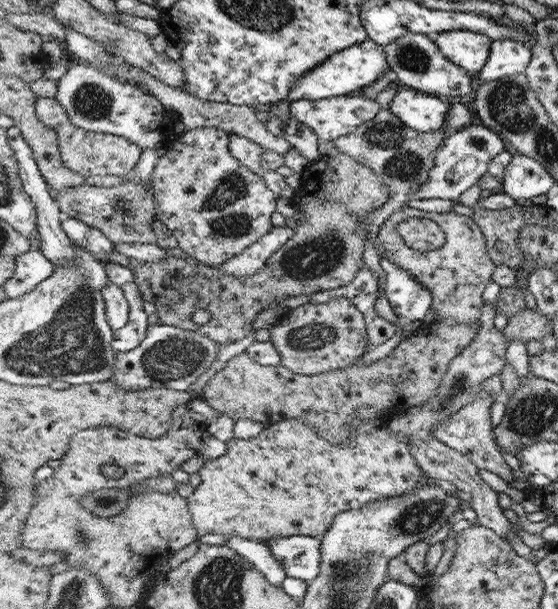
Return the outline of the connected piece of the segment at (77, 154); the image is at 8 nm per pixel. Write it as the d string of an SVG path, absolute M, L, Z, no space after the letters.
M42 97L37 101L38 117L59 133L62 159L65 166L85 175L121 175L132 176L136 169L136 161L140 155L137 143L121 135L98 133L78 127L63 103L57 98Z

